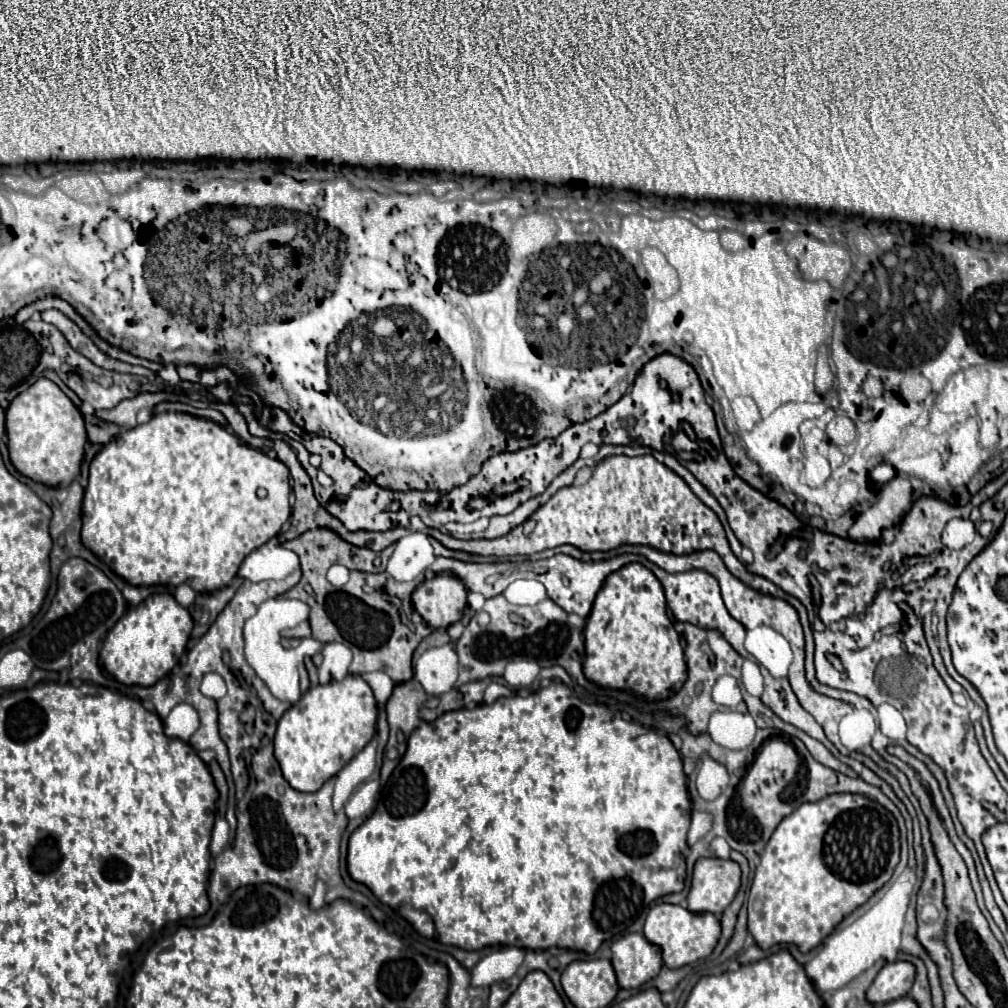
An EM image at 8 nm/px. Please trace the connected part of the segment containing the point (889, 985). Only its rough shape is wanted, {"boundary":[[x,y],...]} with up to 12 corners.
{"boundary":[[886,963],[868,989],[868,1001],[888,1003],[908,995],[916,967]]}

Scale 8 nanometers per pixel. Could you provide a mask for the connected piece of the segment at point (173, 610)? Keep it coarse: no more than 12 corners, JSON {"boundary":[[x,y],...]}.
{"boundary":[[150,595],[108,633],[100,665],[154,685],[178,663],[194,619]]}

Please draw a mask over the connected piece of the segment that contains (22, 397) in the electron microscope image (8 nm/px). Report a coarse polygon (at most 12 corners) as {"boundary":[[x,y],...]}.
{"boundary":[[42,377],[6,409],[14,467],[44,485],[80,473],[78,407]]}

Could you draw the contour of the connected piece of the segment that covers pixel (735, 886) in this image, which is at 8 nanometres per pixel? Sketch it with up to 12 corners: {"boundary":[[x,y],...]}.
{"boundary":[[698,859],[692,913],[722,913],[740,889],[732,859]]}

